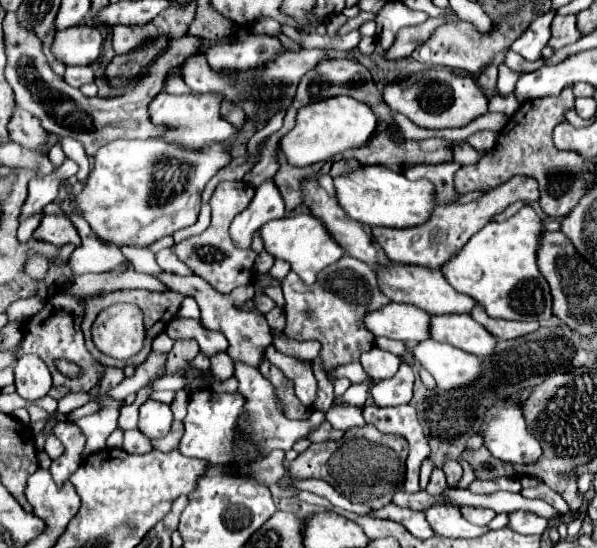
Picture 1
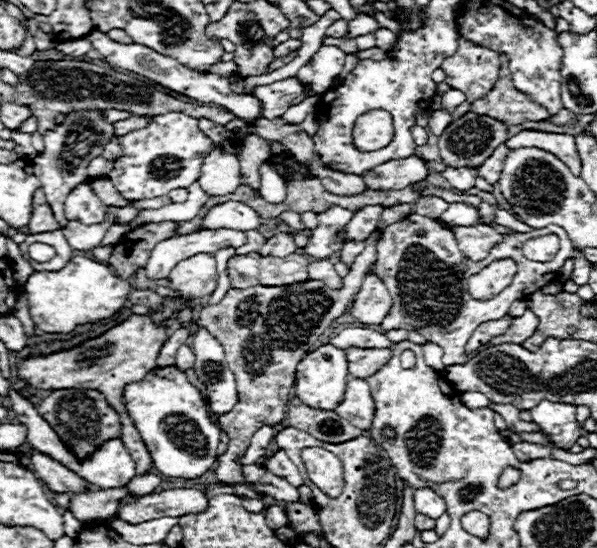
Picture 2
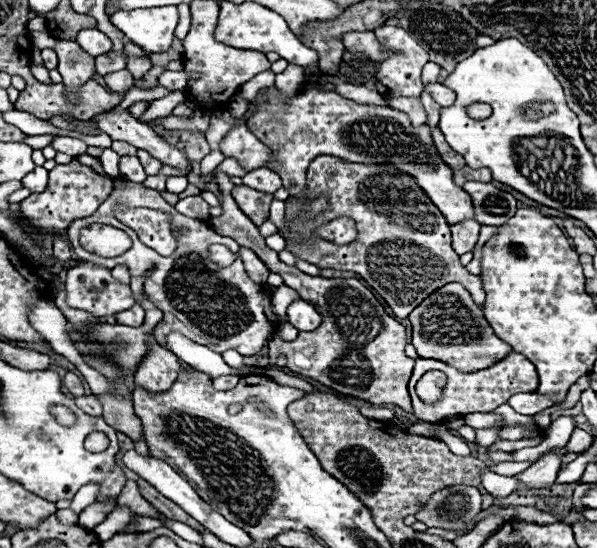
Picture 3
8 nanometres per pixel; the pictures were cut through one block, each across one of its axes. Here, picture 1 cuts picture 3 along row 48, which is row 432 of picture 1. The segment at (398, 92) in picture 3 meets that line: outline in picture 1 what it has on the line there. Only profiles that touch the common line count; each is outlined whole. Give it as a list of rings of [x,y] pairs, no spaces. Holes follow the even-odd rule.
[[[368,402],[364,408],[364,418],[368,424],[376,426],[382,432],[388,434],[400,434],[408,440],[409,453],[406,459],[406,492],[418,492],[420,490],[420,466],[424,458],[430,454],[428,438],[424,436],[424,430],[420,426],[420,420],[416,416],[416,410],[410,404],[404,406],[392,406],[392,408],[380,408],[372,402]]]

